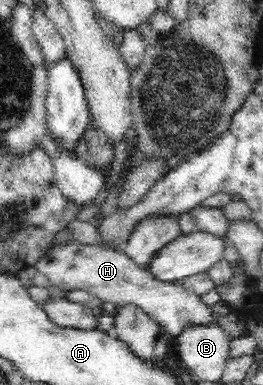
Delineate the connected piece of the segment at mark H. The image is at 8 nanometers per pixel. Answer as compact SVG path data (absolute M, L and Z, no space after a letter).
M72 240L61 244L54 245L50 250L34 265L43 275L47 276L49 285L55 285L61 288L61 291L71 291L72 289L85 290L89 294L96 295L104 302L109 301L114 304L132 303L140 307L145 313L151 316L162 328L167 335L178 337L187 326L217 326L227 334L229 343L233 339L241 339L243 329L246 329L246 322L243 314L230 311L226 317L213 319L211 306L205 305L199 296L188 292L180 283L164 282L157 279L149 270L141 270L139 266L131 261L131 258L122 251L105 250L101 246L85 245Z

